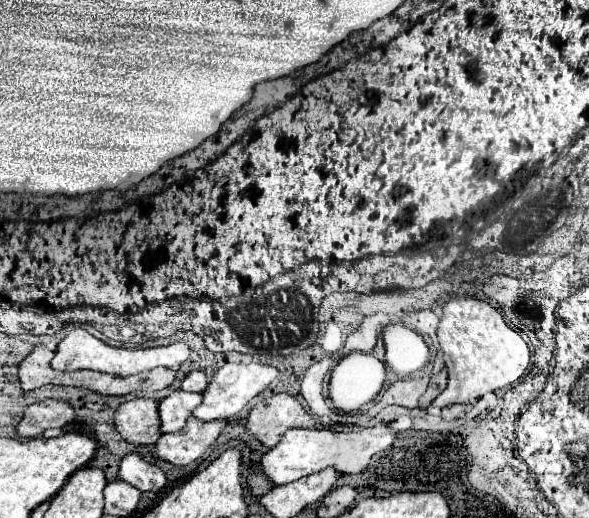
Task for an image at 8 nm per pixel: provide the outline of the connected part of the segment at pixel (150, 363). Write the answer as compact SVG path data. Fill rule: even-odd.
M76 327L72 329L56 347L54 359L52 359L52 369L60 371L78 371L78 369L94 369L102 373L112 373L120 377L128 377L146 369L156 369L156 367L170 367L176 369L188 359L188 345L186 343L172 343L166 347L148 347L148 349L124 349L124 347L112 347L106 345L104 341L96 339L88 331Z

